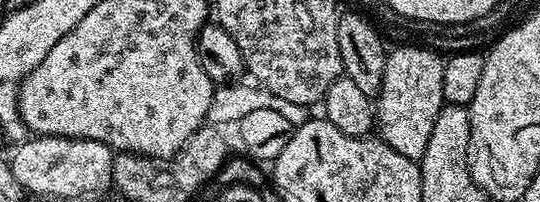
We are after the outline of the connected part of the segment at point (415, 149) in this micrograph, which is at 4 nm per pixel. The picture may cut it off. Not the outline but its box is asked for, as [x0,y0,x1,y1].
[376,44,444,162]

